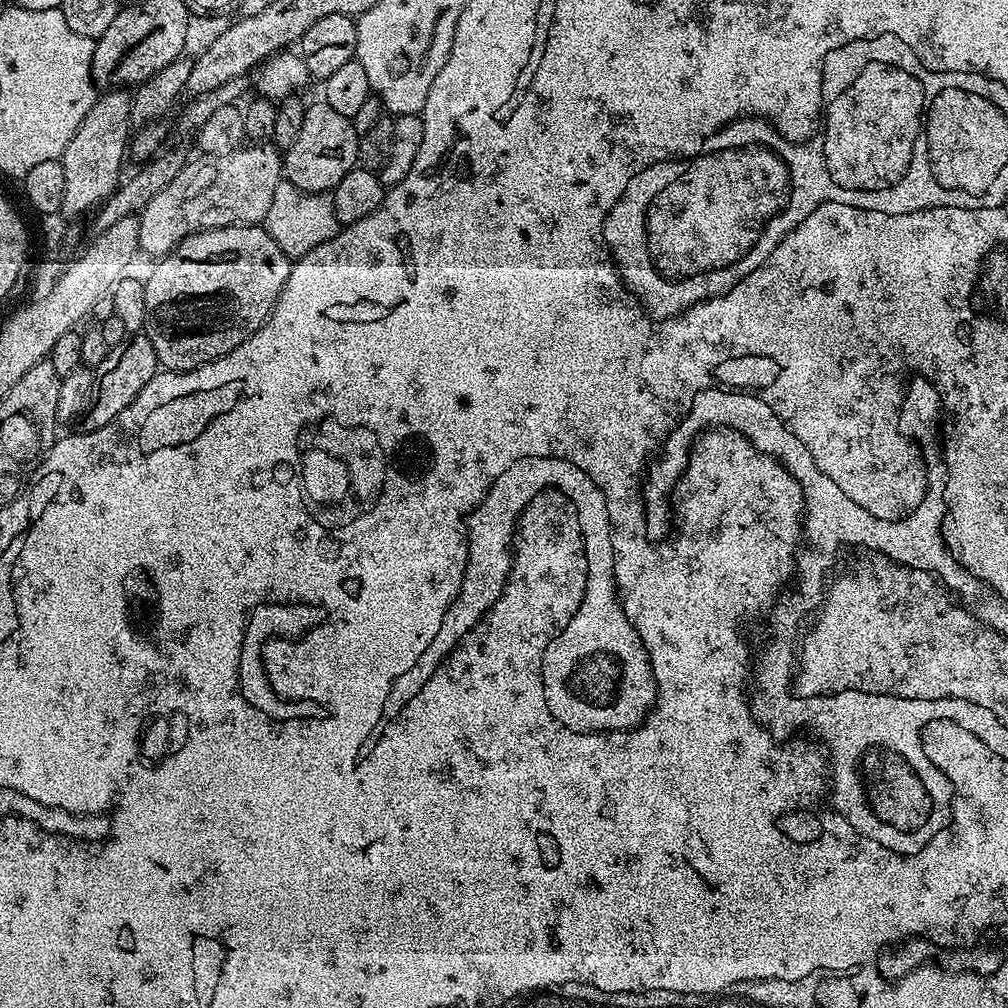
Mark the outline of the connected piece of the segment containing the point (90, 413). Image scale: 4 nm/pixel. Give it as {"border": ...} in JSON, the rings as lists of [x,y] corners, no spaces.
{"border":[[[146,334],[129,335],[118,346],[109,348],[105,360],[94,372],[92,401],[82,417],[83,431],[97,432],[102,426],[118,418],[118,414],[122,414],[122,410],[126,410],[126,406],[130,406],[130,402],[138,398],[142,386],[146,386],[146,382],[150,382],[157,371],[154,346],[150,346],[150,338]]]}

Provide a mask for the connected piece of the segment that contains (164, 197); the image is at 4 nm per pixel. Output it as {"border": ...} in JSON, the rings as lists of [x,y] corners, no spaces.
{"border":[[[256,142],[251,146],[235,148],[230,154],[221,156],[201,155],[200,160],[185,163],[184,169],[139,213],[140,222],[140,252],[149,252],[152,258],[163,258],[179,246],[187,236],[195,232],[204,232],[208,228],[225,228],[235,224],[259,225],[270,210],[270,202],[274,202],[274,190],[282,179],[282,156],[275,147],[265,146]]]}

